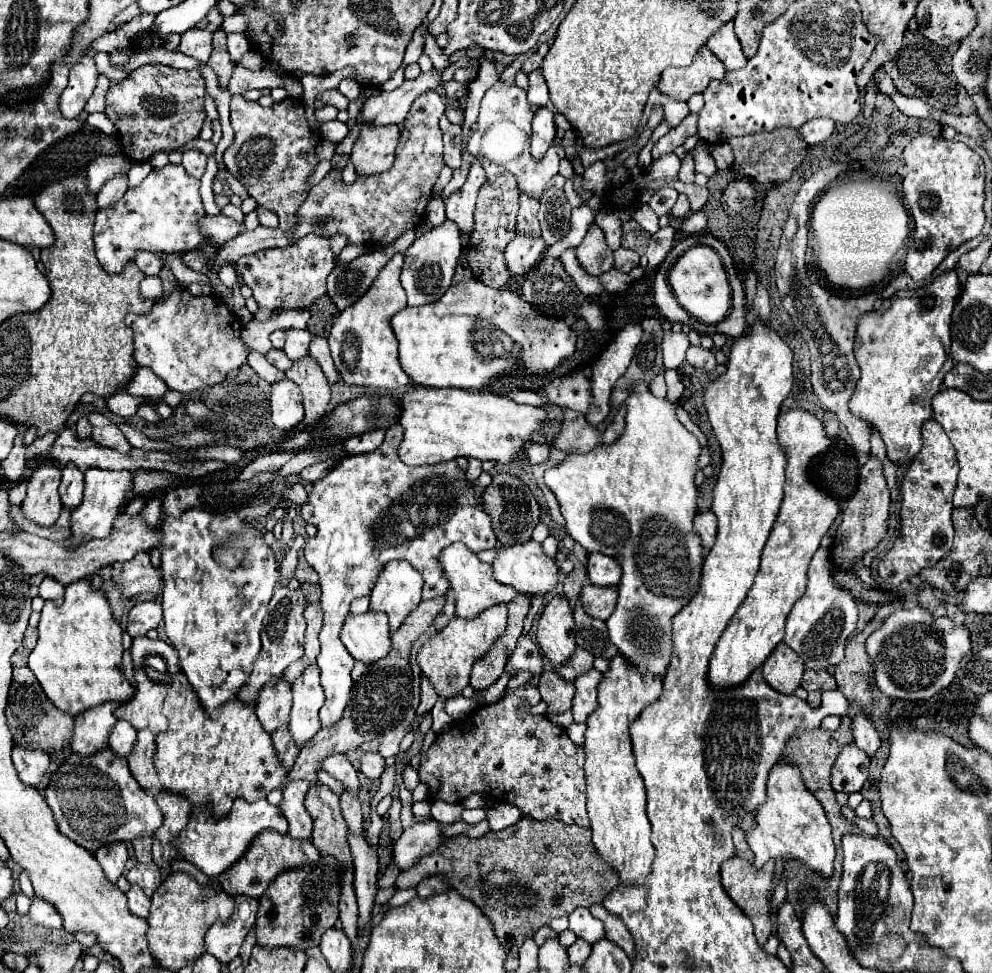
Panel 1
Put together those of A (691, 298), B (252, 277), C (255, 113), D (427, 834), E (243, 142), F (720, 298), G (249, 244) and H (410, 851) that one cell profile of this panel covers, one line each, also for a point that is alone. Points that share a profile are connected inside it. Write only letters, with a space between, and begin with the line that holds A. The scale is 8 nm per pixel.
A F
B
C E
D H
G

